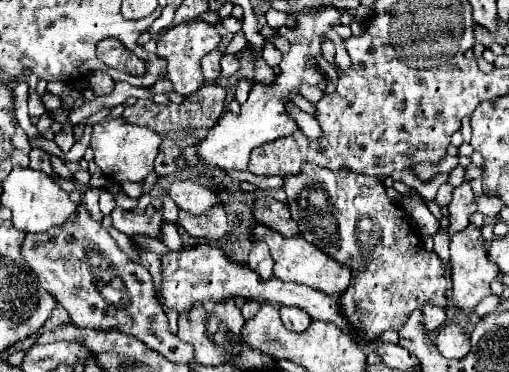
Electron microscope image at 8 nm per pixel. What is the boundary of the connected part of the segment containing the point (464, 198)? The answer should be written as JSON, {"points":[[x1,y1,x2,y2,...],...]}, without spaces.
{"points":[[463,181,459,187,455,187,449,211,451,211,451,215,449,215,449,221,451,221,449,233,455,233,455,229,463,229,463,225,469,223,469,215,473,211,477,211,471,181]]}

